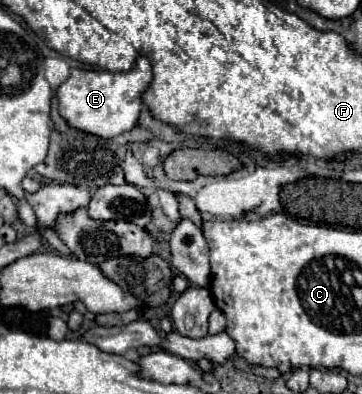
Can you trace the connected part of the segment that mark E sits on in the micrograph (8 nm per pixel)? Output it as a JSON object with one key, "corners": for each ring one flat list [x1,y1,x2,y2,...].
{"corners":[[138,56,134,68,128,72,72,70,70,78,58,86,58,110,72,128,100,138,114,138,136,126,142,110,142,96,148,90,150,80,152,70,146,56]]}

